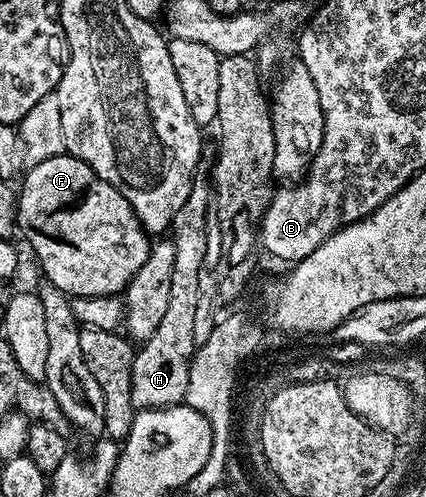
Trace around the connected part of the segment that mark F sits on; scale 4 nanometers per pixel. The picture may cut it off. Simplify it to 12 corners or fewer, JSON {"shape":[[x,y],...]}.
{"shape":[[87,163],[28,170],[16,198],[44,280],[117,295],[151,248]]}

